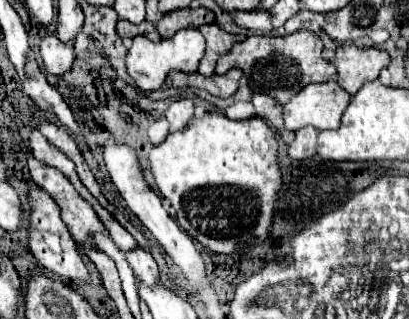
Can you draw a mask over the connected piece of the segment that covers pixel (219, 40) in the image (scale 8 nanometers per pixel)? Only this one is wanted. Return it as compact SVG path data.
M211 23L211 25L201 25L199 31L203 33L203 37L207 39L207 49L205 49L205 55L199 63L199 73L209 77L215 73L215 63L221 55L225 55L233 43L237 41L243 41L245 37L243 35L233 35L233 33L227 33L223 31L219 25Z

